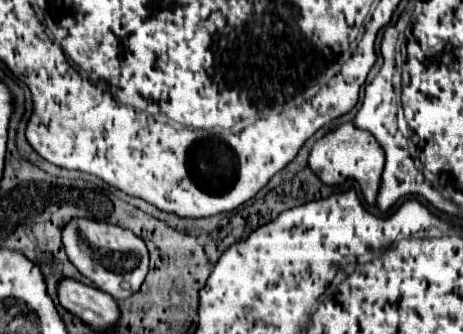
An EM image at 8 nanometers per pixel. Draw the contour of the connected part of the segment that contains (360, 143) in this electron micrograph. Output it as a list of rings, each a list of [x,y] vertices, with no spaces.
[[[351,122],[341,124],[337,130],[325,134],[321,140],[317,140],[309,154],[309,168],[311,172],[327,186],[341,186],[347,180],[355,180],[365,196],[367,204],[375,204],[379,180],[383,172],[383,150],[379,148],[377,140],[371,138],[369,132],[353,128]]]

